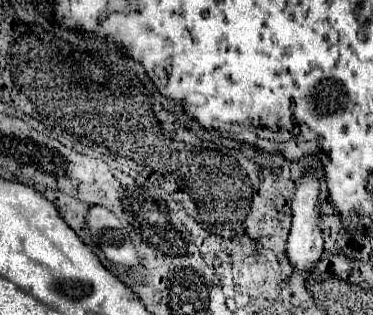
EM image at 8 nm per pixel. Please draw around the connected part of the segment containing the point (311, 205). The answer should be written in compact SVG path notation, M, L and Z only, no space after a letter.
M312 170L306 172L306 176L300 180L300 184L296 186L296 192L292 196L292 212L294 212L294 220L292 220L292 230L290 230L290 238L286 242L286 256L290 260L290 264L300 270L300 272L306 272L306 270L312 270L320 256L322 256L322 246L324 246L324 238L322 238L322 230L318 226L320 222L320 216L318 216L318 210L320 210L320 182L318 178L314 176Z

